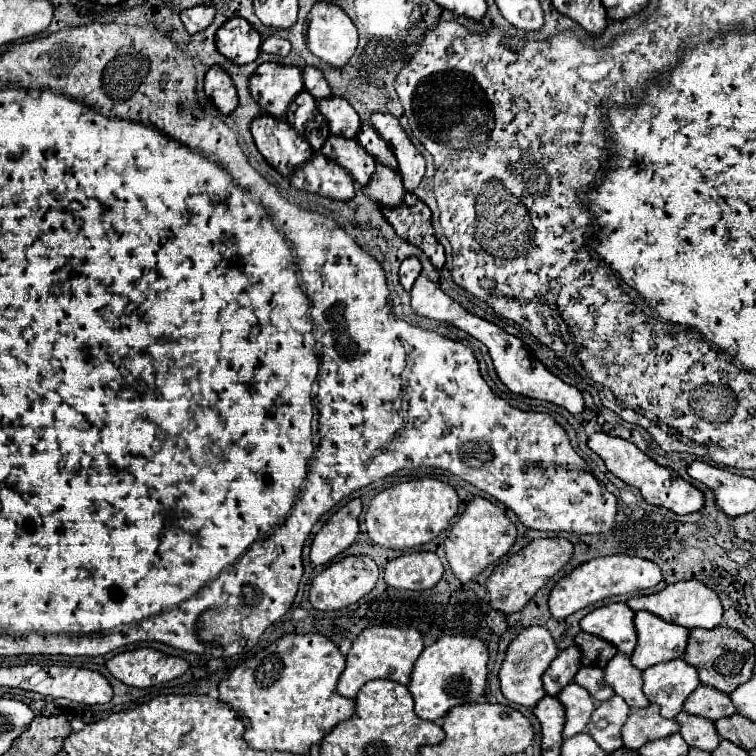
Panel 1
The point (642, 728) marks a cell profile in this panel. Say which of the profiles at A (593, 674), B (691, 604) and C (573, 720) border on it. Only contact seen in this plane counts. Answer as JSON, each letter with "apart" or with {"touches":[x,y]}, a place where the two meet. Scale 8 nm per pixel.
{"A":"apart","B":"apart","C":"apart"}

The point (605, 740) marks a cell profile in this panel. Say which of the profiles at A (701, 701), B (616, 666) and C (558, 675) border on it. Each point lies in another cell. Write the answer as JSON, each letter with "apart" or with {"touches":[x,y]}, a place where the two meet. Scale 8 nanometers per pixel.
{"A":"apart","B":{"touches":[623,700]},"C":"apart"}

